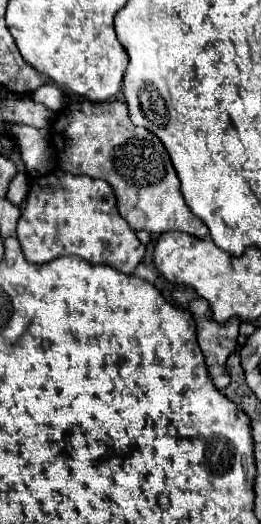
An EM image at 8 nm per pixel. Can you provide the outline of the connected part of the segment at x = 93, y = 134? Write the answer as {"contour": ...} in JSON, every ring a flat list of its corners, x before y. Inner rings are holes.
{"contour":[[120,99,92,103,92,101,72,101,68,103,56,117,50,127,50,137,58,155,58,167,72,175,88,175,92,179,104,179,116,193,118,211,128,221,134,231,148,231,148,233,166,233,166,231,184,231,196,235,200,239,208,237,208,227,188,209,182,193,180,193,180,179,172,167,170,155,166,153,160,139,144,127,138,127,130,121,128,107]]}

